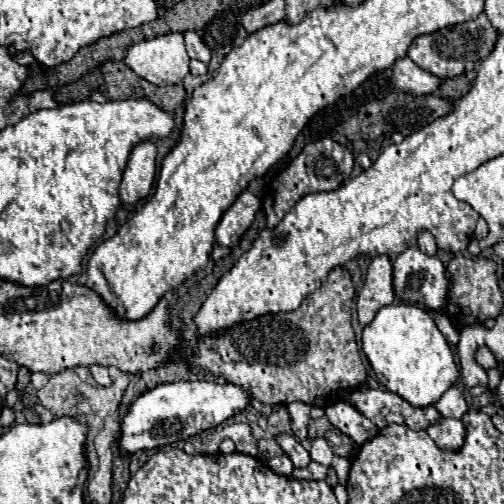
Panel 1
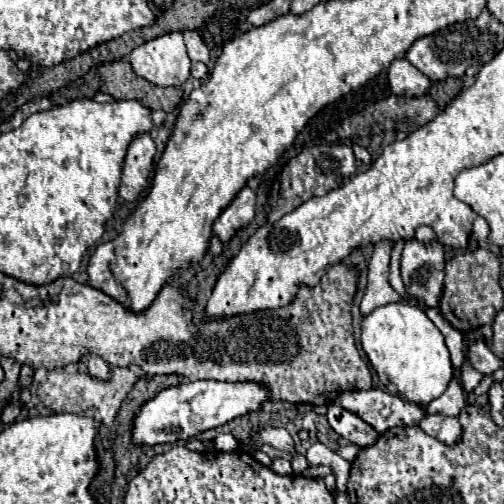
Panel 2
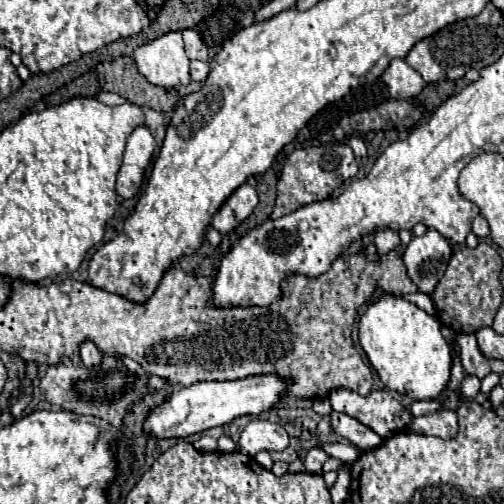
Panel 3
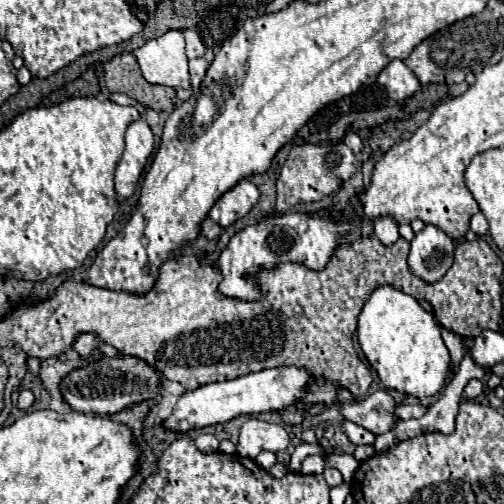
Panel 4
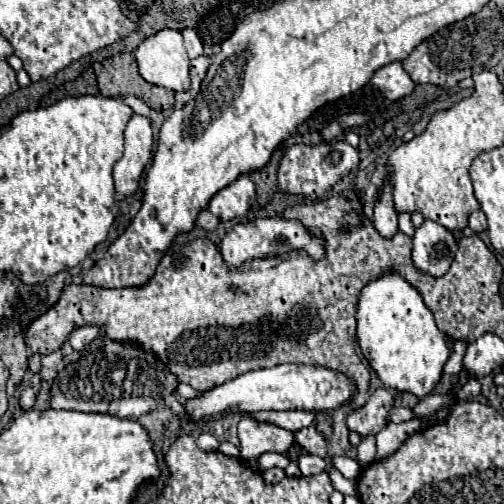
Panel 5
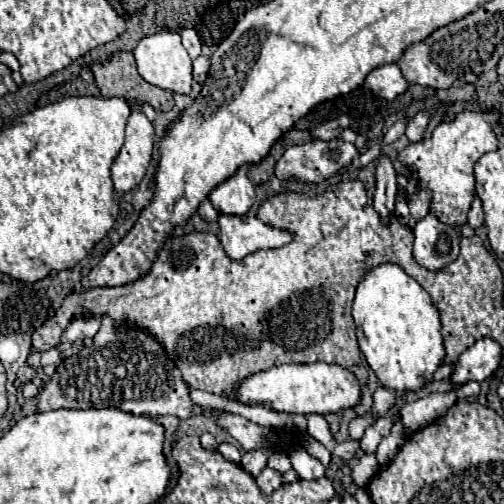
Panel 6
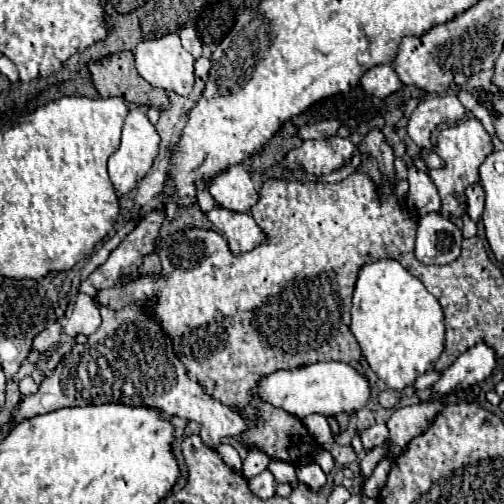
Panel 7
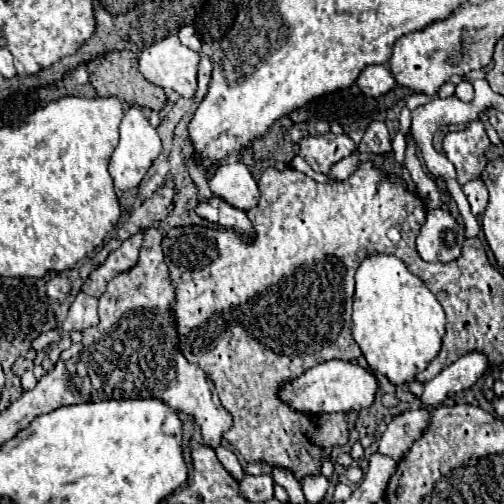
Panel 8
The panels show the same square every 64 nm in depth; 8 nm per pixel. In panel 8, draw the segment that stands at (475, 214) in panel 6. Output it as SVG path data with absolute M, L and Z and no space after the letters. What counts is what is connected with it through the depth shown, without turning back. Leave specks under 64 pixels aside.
M482 178L478 180L472 180L468 184L462 186L468 202L470 202L470 208L472 208L472 214L474 216L480 216L484 210L486 210L486 204L488 204L488 190L486 190L486 184Z

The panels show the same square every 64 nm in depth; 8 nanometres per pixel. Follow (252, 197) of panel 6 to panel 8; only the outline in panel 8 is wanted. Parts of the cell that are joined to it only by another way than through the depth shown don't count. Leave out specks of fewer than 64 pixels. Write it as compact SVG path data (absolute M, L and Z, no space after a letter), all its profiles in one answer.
M236 158L224 160L216 174L208 180L208 186L216 196L224 196L228 204L246 212L260 200L260 190L254 176L250 174L248 166Z

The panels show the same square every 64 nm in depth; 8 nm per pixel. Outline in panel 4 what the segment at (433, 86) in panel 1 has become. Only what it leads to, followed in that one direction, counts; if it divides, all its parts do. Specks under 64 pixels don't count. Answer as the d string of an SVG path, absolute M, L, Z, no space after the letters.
M392 60L380 74L378 74L378 84L386 88L388 96L394 102L402 102L406 98L410 98L418 88L420 82L416 80L416 76L406 68L406 64L402 60Z

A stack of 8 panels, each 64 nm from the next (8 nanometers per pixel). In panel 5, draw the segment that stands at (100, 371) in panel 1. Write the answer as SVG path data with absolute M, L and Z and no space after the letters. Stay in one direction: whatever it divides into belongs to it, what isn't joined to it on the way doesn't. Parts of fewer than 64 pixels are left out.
M78 326L72 330L68 342L74 350L84 350L98 336L98 326Z

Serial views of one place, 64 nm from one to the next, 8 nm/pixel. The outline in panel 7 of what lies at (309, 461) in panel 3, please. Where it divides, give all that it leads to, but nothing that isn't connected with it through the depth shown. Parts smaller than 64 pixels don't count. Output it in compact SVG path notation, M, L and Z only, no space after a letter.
M316 462L308 464L308 468L296 468L296 474L298 480L310 488L310 492L320 492L326 486L326 474Z

